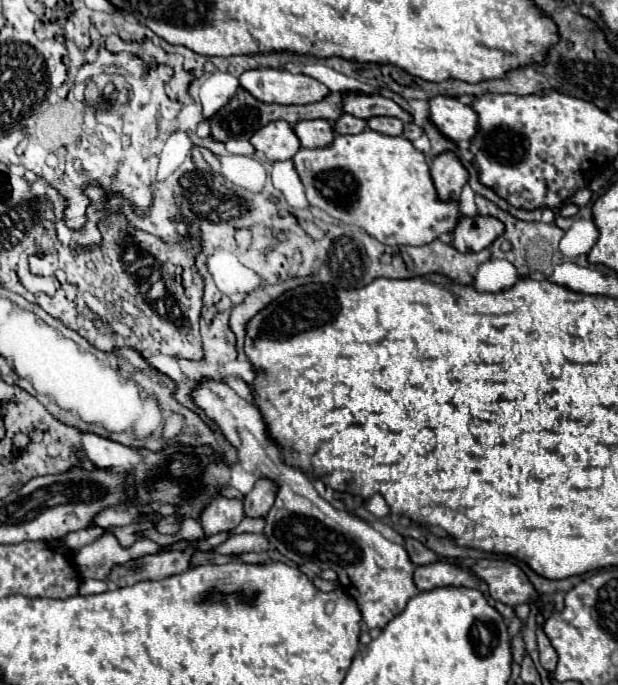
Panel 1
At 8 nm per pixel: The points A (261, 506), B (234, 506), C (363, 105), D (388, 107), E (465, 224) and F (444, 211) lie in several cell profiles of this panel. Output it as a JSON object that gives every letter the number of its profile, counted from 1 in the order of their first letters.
{"A":1,"B":2,"C":3,"D":3,"E":4,"F":5}

